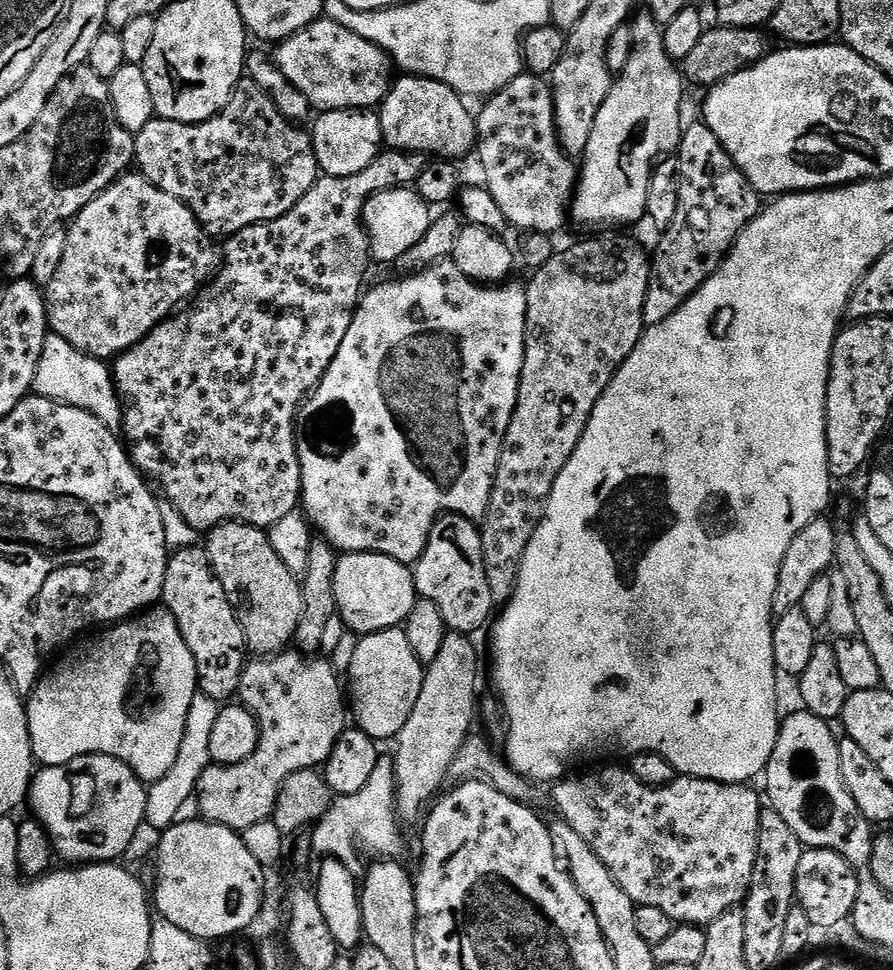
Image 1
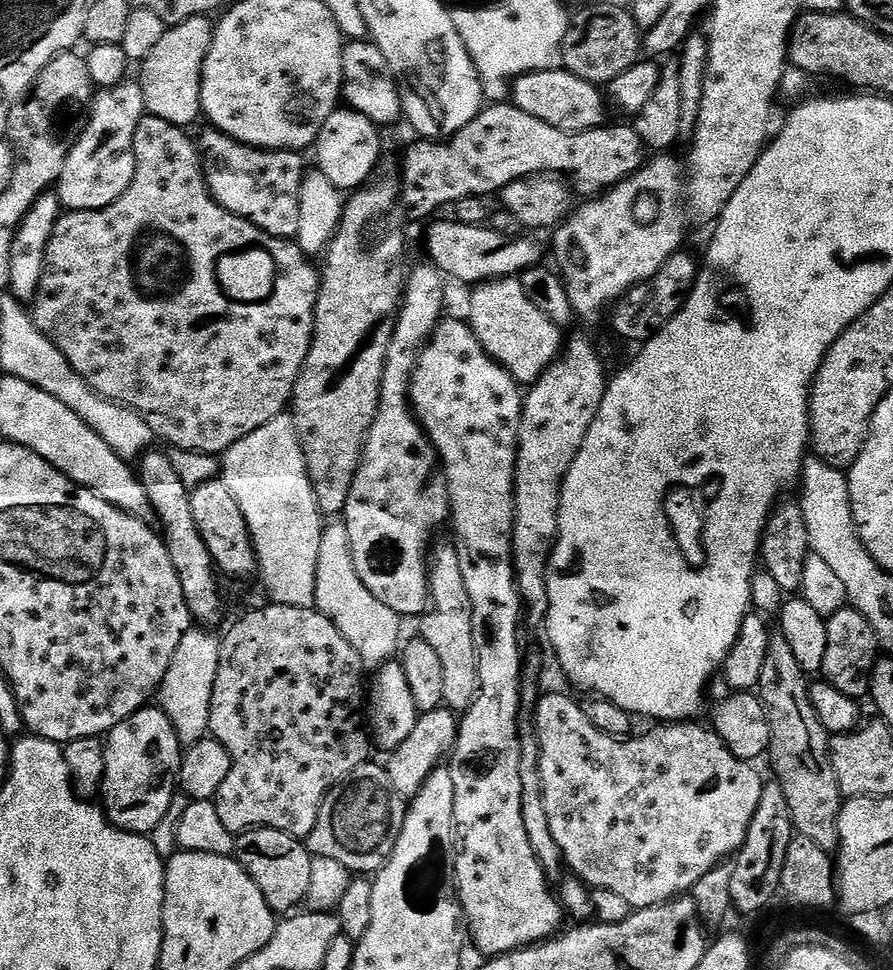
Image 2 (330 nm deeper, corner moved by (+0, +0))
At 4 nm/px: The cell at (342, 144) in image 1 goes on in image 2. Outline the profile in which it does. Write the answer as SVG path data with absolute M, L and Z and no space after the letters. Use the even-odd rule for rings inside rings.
M347 106L337 107L336 111L330 114L330 118L326 118L322 130L316 136L315 167L322 174L326 174L326 178L330 178L330 182L334 182L334 186L339 188L341 193L348 194L357 188L363 188L382 159L380 132L378 125L366 118L366 114Z

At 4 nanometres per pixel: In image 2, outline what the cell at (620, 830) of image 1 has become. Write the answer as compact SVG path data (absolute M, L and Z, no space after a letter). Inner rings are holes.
M560 692L541 695L534 709L534 731L536 742L540 746L540 777L542 778L542 794L546 818L550 822L550 831L554 833L554 842L564 855L564 864L572 867L577 877L588 885L589 889L601 888L618 894L625 902L630 902L634 910L664 904L667 900L675 900L677 896L691 893L692 888L702 878L702 874L710 874L720 864L735 857L744 844L750 822L754 818L754 810L758 808L758 798L764 789L765 781L755 772L753 765L740 760L729 750L716 731L711 727L703 728L700 722L664 722L652 726L645 736L639 734L631 738L617 738L602 734L590 718L586 718L583 707L575 704L568 696Z

